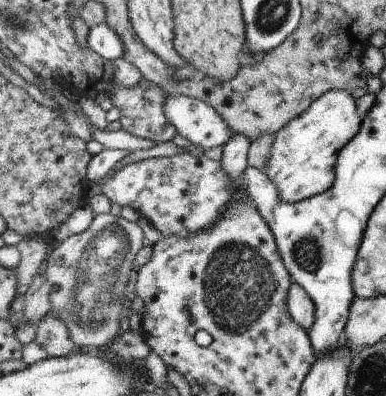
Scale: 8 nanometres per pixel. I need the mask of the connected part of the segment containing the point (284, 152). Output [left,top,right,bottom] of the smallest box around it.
[264,90,361,204]

